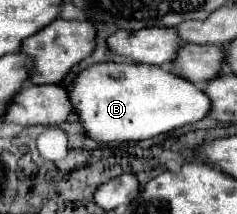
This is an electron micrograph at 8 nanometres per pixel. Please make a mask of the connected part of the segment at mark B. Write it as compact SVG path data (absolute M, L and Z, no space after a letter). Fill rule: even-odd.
M98 63L76 77L68 95L86 133L104 143L150 139L182 125L196 123L212 109L202 87L158 65Z

